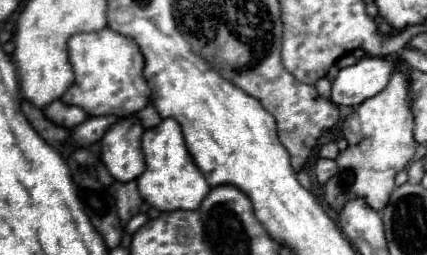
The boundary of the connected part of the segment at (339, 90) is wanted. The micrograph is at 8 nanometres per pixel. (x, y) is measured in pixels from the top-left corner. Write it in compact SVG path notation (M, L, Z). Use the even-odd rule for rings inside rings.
M364 56L356 64L342 68L332 82L330 100L336 106L358 106L388 84L396 64L382 56Z

